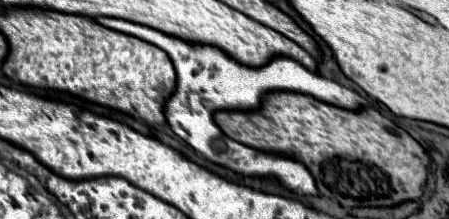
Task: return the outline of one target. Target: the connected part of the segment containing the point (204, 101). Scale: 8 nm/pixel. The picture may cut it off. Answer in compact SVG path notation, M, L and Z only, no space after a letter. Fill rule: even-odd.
M98 17L96 21L100 21L102 25L106 25L110 29L128 33L132 37L140 37L152 45L158 45L162 51L168 53L168 57L174 63L178 81L176 81L174 95L170 95L170 99L166 101L164 115L166 115L168 125L180 139L184 139L190 147L194 147L198 153L202 153L206 159L210 159L218 165L224 165L242 175L274 175L280 179L280 183L284 187L288 187L300 195L316 195L318 193L310 171L306 171L306 167L301 162L283 155L273 153L267 155L263 151L250 148L226 137L220 131L220 127L214 123L212 113L220 107L260 107L262 95L266 91L278 91L278 89L314 95L316 99L322 99L326 103L334 103L334 105L346 107L346 109L358 109L362 103L366 103L352 89L342 87L334 79L326 79L320 73L314 73L314 71L302 67L298 61L282 57L282 55L270 59L262 67L248 67L248 65L238 63L236 59L232 59L218 47L184 41L180 37L156 31L156 29L140 25L140 23L132 23L132 21L116 19L116 17Z

